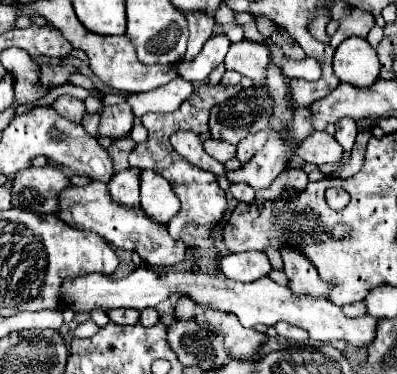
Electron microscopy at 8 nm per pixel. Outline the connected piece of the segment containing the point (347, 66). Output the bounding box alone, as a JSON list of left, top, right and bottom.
[334,38,380,88]

